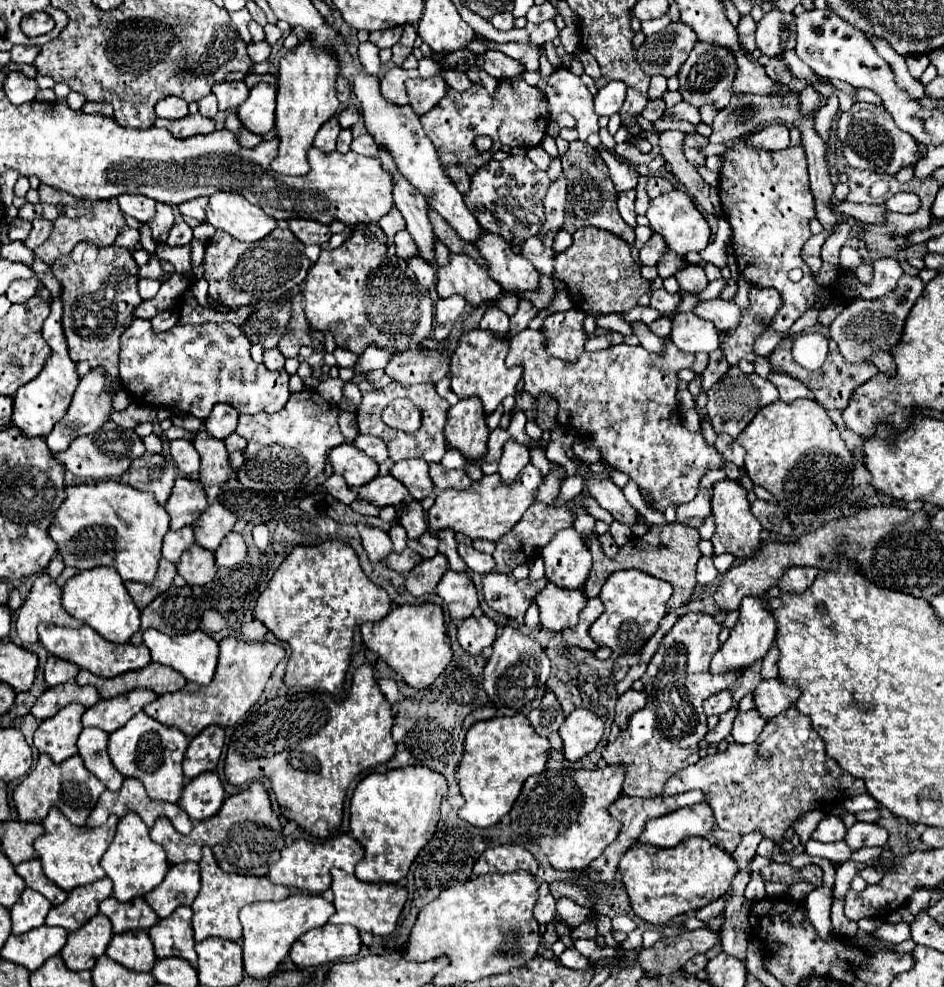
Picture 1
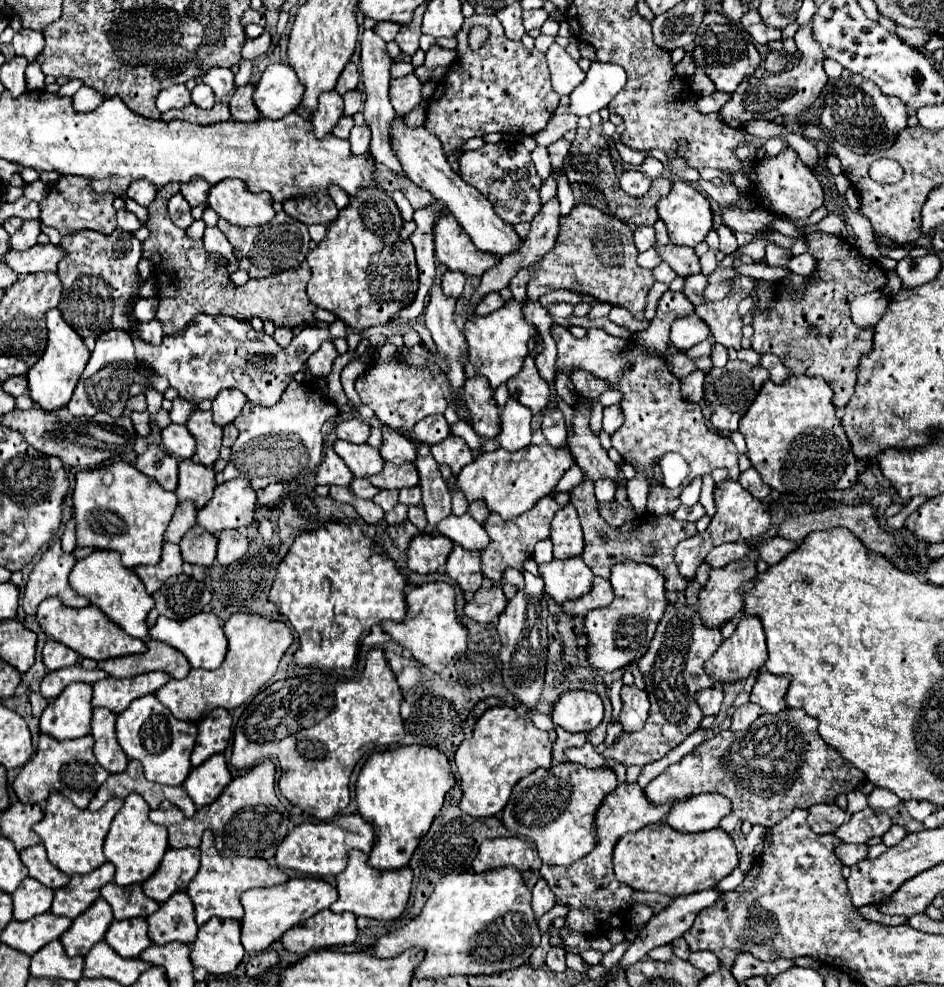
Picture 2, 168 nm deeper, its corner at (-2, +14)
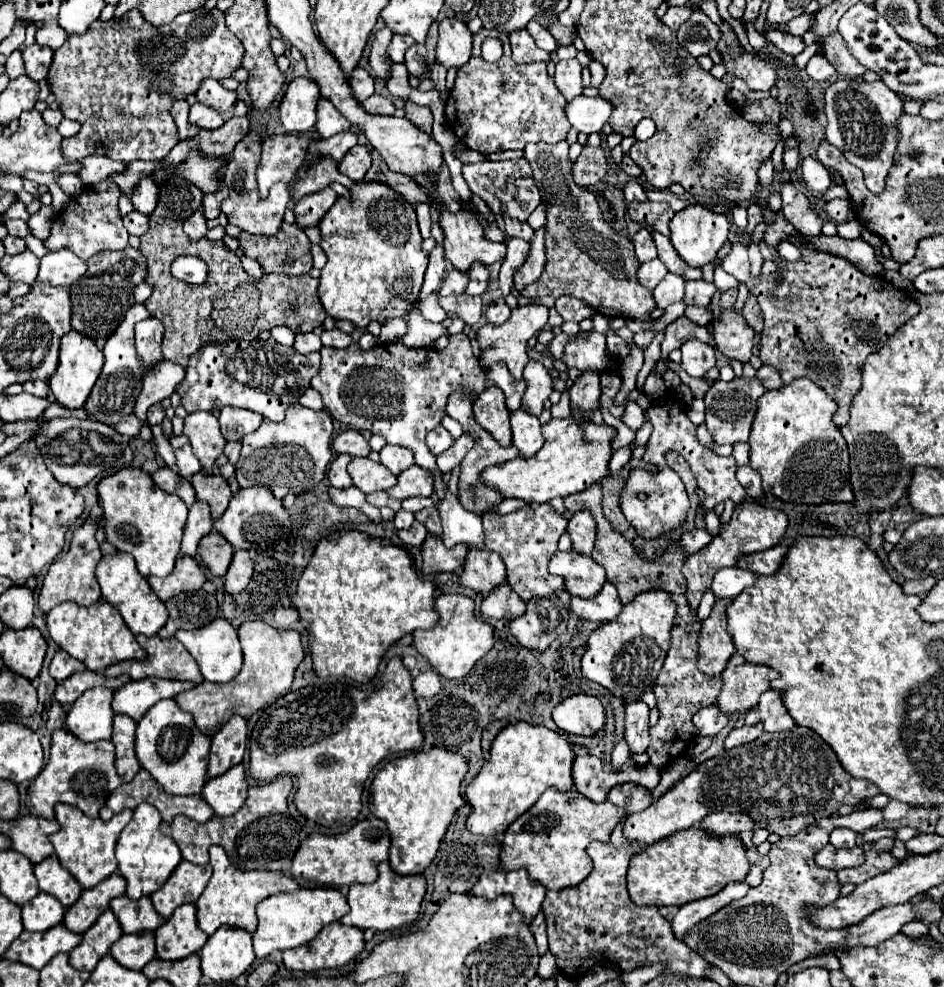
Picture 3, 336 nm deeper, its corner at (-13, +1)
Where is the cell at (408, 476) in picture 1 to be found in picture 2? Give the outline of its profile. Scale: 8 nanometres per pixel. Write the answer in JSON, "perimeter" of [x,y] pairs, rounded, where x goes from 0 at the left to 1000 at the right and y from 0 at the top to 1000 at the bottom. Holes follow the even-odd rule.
{"perimeter":[[[406,434],[406,444],[404,444],[404,464],[416,470],[429,470],[429,468],[440,468],[442,454],[423,438],[416,438],[412,434]]]}

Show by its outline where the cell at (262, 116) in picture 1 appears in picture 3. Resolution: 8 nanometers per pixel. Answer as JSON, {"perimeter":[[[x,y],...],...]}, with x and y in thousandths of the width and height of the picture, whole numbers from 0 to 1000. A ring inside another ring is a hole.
{"perimeter":[[[314,78],[297,102],[297,121],[305,135],[326,135],[335,127],[335,104],[339,92],[326,78]]]}

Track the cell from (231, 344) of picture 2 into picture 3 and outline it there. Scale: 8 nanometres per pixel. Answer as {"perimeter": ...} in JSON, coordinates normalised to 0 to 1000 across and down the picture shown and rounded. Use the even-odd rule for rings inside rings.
{"perimeter":[[[290,343],[280,345],[246,345],[246,348],[218,348],[216,352],[212,352],[203,362],[201,368],[197,372],[197,382],[193,384],[193,388],[186,392],[186,398],[193,402],[193,412],[199,418],[206,416],[227,416],[227,414],[235,414],[237,410],[248,410],[248,412],[256,412],[256,414],[265,414],[286,427],[299,427],[301,418],[307,410],[311,410],[318,400],[328,392],[328,384],[339,376],[339,358],[326,358],[326,360],[318,360],[314,358],[309,352],[301,352],[297,348],[292,348]],[[250,362],[254,366],[252,376],[256,378],[256,382],[248,380],[250,378]]]}

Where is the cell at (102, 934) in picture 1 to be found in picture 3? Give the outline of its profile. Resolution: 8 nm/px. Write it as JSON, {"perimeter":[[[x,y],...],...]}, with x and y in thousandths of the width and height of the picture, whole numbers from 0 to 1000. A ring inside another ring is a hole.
{"perimeter":[[[114,921],[104,929],[104,933],[87,947],[87,955],[74,964],[74,978],[87,984],[100,984],[104,974],[117,964],[119,955],[129,947],[123,927]]]}

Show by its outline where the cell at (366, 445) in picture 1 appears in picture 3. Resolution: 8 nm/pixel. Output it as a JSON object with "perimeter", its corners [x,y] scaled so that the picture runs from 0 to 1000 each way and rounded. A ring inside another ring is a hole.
{"perimeter":[[[367,435],[362,437],[354,449],[352,449],[352,457],[362,461],[362,459],[369,459],[373,463],[390,463],[390,459],[394,457],[392,455],[392,449],[377,437],[377,435]]]}

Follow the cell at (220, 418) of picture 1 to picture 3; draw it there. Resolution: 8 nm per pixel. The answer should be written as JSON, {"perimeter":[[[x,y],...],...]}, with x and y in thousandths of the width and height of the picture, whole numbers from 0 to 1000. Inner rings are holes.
{"perimeter":[[[239,410],[233,414],[233,435],[239,447],[254,447],[261,439],[267,439],[271,433],[275,433],[278,422],[263,416],[263,414],[250,414]]]}

